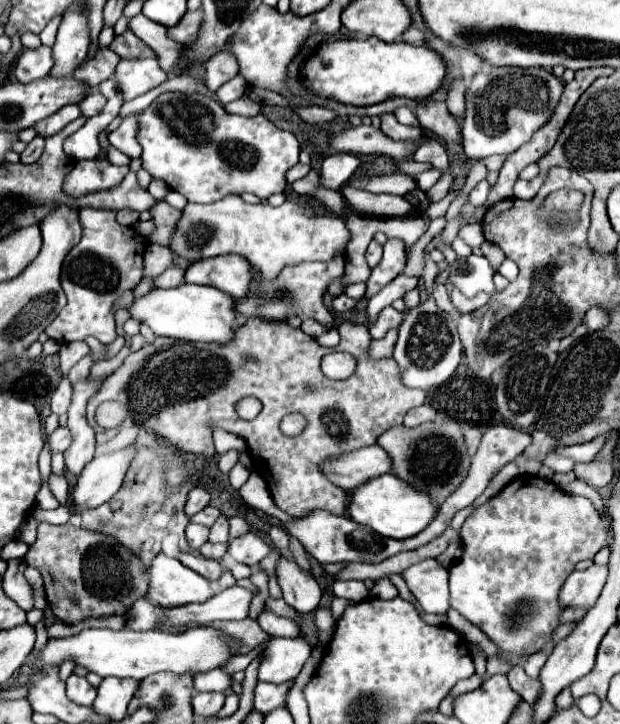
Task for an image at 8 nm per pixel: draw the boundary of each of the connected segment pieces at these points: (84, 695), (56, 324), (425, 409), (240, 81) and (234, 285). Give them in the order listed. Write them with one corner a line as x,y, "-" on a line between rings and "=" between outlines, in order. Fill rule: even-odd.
71,675
71,677
67,679
67,697
69,697
73,703
91,707
95,695
97,695
97,691
87,683
85,677
=
83,207
79,209
83,225
83,237
75,249
65,257
61,269
61,285
67,295
67,305
51,321
45,333
61,343
83,341
85,337
97,337
109,345
115,341
115,319
111,313
113,301
127,289
135,289
143,277
143,245
135,227
121,225
115,219
115,211
=
419,405
411,411
407,411
405,415
405,423
407,427
417,427
421,423
427,423
427,421
433,421
435,419
435,409
431,405
=
236,75
230,81
223,84
216,94
223,105
230,103
240,97
242,97
247,90
247,83
241,75
=
221,255
191,263
185,273
185,283
209,285
239,301
247,293
251,277
253,267
247,263
247,259
243,259
241,255

